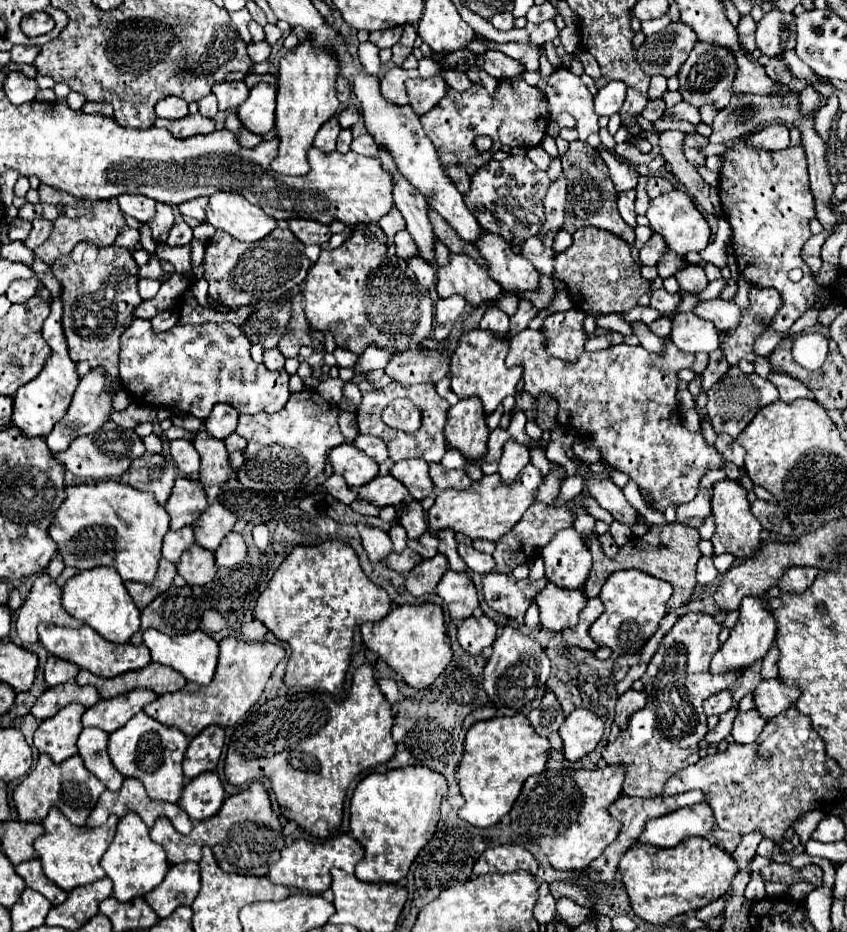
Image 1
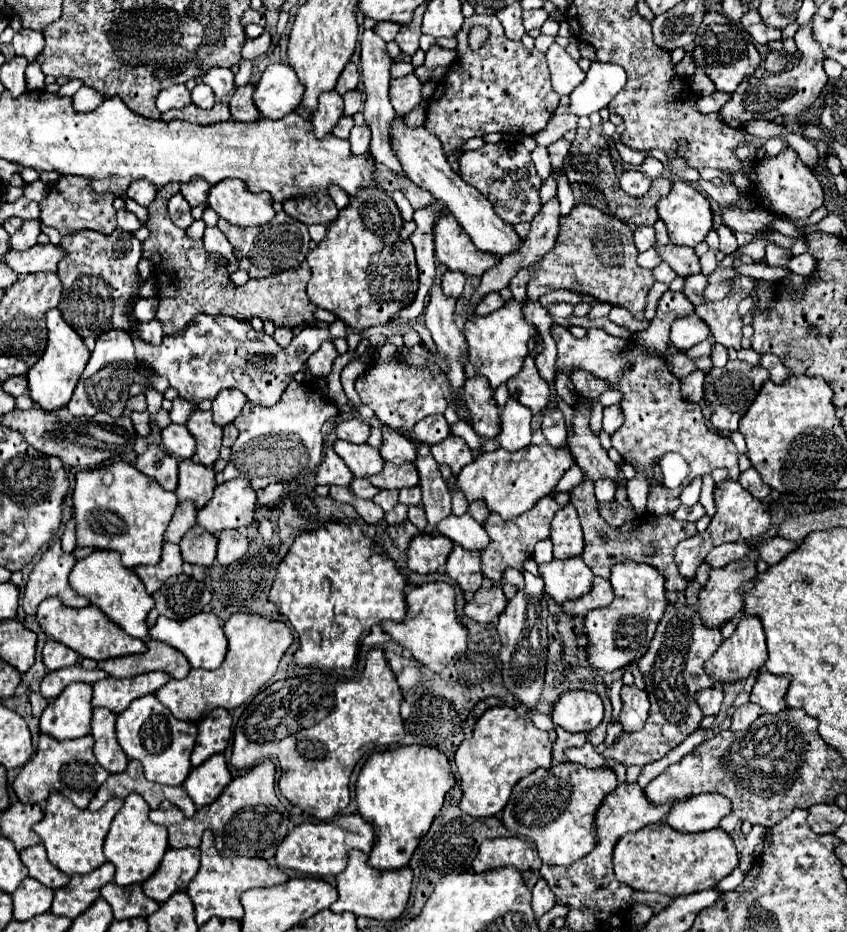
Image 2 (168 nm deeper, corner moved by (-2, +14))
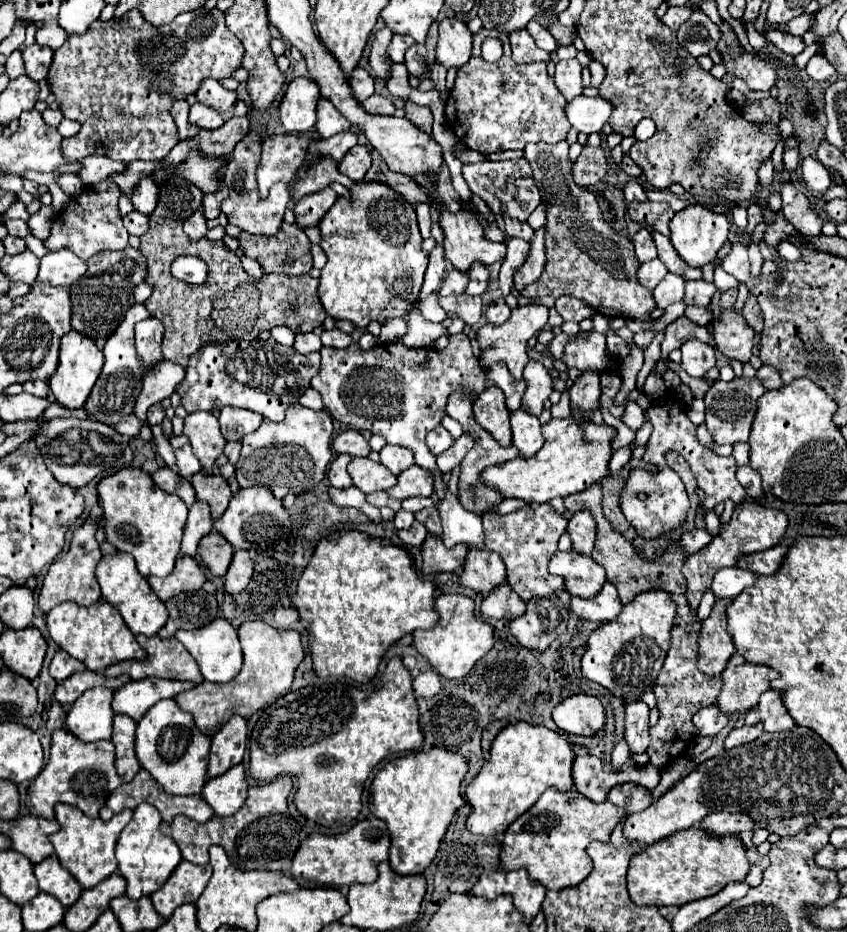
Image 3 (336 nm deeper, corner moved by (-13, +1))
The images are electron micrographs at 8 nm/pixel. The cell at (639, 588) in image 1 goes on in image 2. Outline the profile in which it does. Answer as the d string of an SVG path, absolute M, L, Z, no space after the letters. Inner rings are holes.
M621 562L611 570L611 586L615 592L613 604L601 610L591 610L585 616L587 660L595 670L615 672L637 662L649 648L655 628L665 612L665 578L649 564Z

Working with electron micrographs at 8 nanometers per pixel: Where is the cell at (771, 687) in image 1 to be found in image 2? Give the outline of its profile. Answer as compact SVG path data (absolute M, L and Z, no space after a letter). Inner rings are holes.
M761 672L751 690L751 702L759 704L761 710L767 714L777 714L785 710L787 708L785 692L789 688L789 682L791 682L789 676L775 676L769 672Z

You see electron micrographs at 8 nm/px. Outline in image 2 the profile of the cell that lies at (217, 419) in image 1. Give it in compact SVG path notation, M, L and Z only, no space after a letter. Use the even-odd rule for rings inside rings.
M221 390L213 400L213 422L219 426L231 424L245 406L245 396L237 390Z

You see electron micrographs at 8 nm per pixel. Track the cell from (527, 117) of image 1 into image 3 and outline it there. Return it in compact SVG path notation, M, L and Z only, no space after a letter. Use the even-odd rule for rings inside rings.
M482 29L474 35L472 57L458 69L456 83L446 99L446 121L468 149L478 153L496 153L506 149L524 149L528 143L560 143L568 135L566 119L568 101L558 91L554 77L548 75L546 63L518 65L510 57L510 41L502 31ZM480 35L498 37L504 45L504 55L498 63L486 63L480 57Z

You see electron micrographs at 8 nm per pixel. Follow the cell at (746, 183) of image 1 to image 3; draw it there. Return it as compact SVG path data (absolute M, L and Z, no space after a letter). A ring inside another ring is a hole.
M784 181L780 193L784 195L784 217L794 225L798 233L804 235L820 235L824 221L814 221L814 213L810 211L810 199L796 189L792 181Z

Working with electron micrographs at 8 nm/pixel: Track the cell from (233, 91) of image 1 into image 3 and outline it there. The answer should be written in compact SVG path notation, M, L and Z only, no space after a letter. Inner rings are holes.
M216 79L204 81L204 85L200 85L200 89L196 91L196 97L198 97L200 103L206 103L206 105L214 107L218 113L226 113L230 107L234 107L234 103L238 99L236 91L226 89Z

